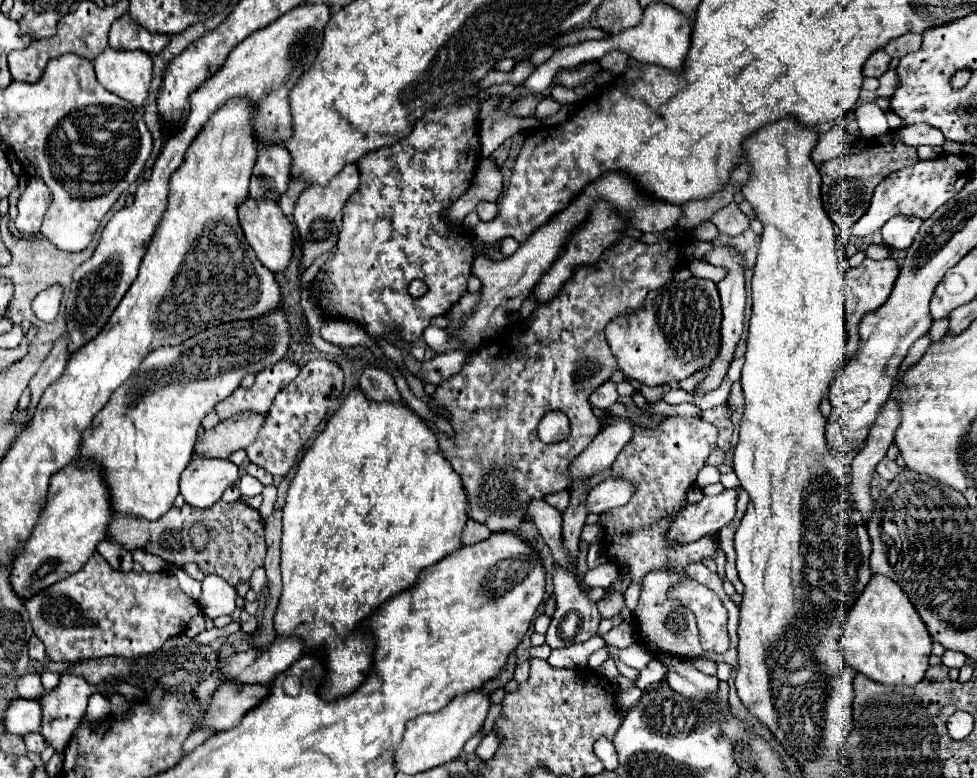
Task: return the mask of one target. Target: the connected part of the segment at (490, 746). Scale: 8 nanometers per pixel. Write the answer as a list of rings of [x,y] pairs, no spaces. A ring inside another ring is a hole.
[[[491,732],[491,734],[487,734],[487,736],[481,740],[475,753],[482,760],[489,760],[494,756],[493,752],[497,750],[497,744],[499,744],[499,740],[497,740],[497,736]]]

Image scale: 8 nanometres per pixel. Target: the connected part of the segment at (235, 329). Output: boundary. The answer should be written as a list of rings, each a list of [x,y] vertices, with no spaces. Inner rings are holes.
[[[275,310],[259,320],[237,320],[209,328],[181,346],[161,346],[153,350],[133,372],[133,376],[113,392],[109,404],[93,418],[93,424],[83,432],[79,464],[97,466],[109,488],[111,508],[123,516],[145,520],[161,518],[179,494],[179,476],[187,468],[193,446],[197,442],[203,416],[239,388],[247,374],[257,374],[267,366],[277,364],[289,354],[289,324],[281,310]]]

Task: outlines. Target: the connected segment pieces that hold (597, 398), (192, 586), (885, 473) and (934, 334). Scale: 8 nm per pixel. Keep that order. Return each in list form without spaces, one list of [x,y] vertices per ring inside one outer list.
[[[609,380],[609,382],[601,384],[601,386],[591,394],[589,402],[591,402],[593,408],[601,408],[601,410],[605,410],[605,408],[609,408],[611,404],[615,404],[617,398],[619,398],[619,394],[617,394],[617,386]]]
[[[175,565],[171,566],[167,572],[177,578],[179,587],[187,596],[191,596],[193,600],[199,600],[199,596],[201,596],[201,583],[199,581],[193,580],[181,567]]]
[[[883,458],[879,464],[877,464],[877,474],[881,476],[881,478],[885,478],[885,480],[893,480],[899,472],[901,472],[901,468],[895,464],[895,460],[889,460],[889,458]]]
[[[949,316],[940,320],[934,321],[929,331],[931,342],[939,341],[946,333],[948,328]]]

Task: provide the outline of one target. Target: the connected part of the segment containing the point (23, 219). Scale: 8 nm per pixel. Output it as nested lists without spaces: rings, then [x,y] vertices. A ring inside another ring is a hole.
[[[29,178],[27,188],[19,198],[19,216],[15,220],[21,234],[37,234],[43,216],[51,204],[51,192],[41,178]]]

